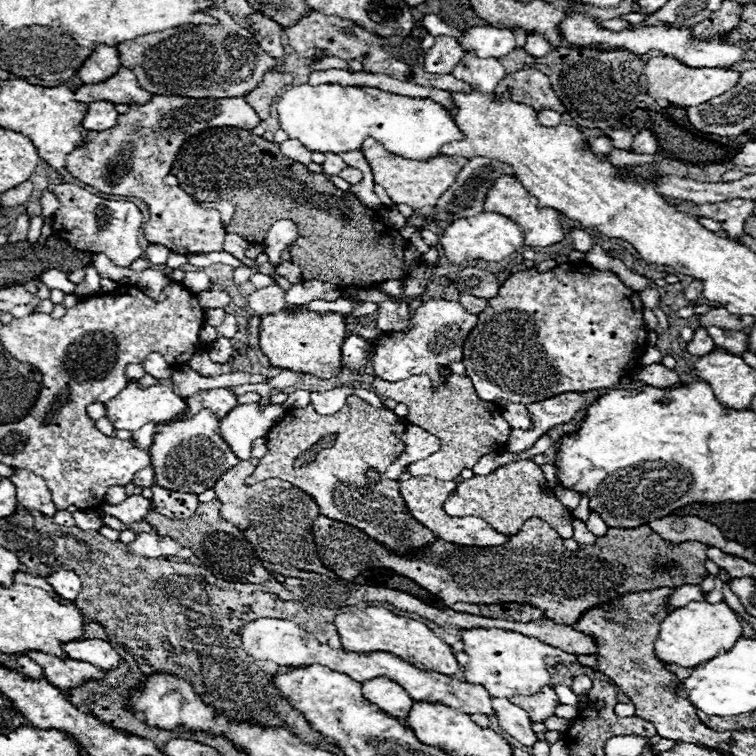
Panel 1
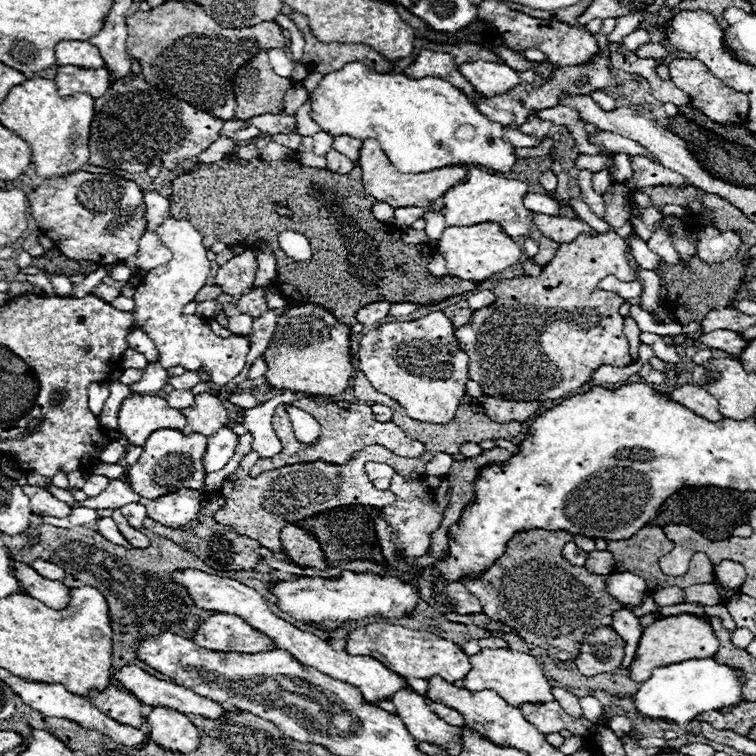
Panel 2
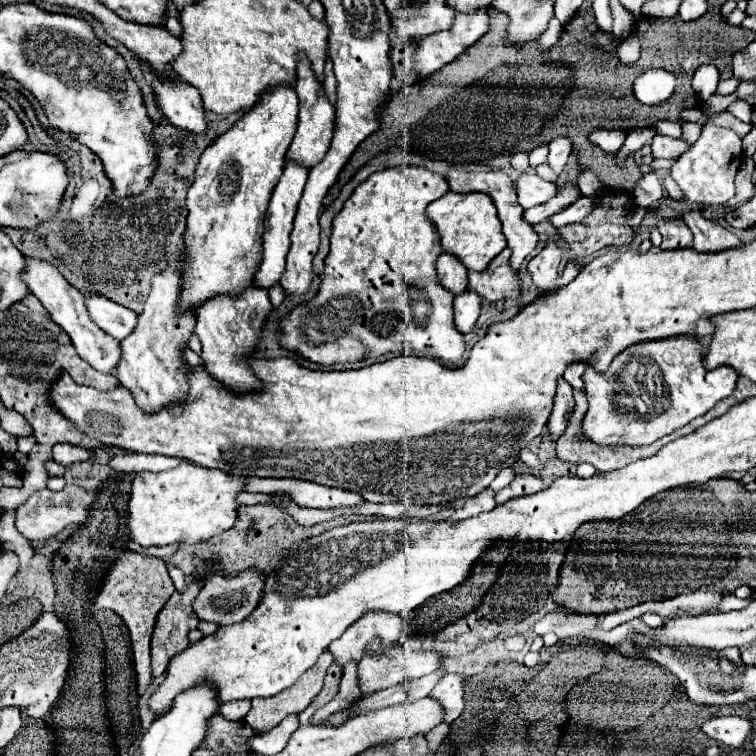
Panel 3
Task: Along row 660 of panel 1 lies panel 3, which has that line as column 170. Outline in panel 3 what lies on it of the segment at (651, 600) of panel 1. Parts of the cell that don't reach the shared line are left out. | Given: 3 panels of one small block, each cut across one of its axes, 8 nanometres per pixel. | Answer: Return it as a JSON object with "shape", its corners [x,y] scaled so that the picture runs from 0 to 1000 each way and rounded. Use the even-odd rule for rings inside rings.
{"shape":[[[254,765],[243,786],[228,786],[217,807],[209,812],[201,839],[201,892],[214,894],[222,876],[251,854],[249,836],[262,828],[262,815],[254,807],[262,767]]]}

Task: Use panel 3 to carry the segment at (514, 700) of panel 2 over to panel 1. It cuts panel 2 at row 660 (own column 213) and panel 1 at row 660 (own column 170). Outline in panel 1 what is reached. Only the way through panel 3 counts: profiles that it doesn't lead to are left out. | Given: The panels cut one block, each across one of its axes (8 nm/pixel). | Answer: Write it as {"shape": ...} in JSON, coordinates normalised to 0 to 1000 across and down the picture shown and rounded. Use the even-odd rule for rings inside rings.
{"shape":[[[661,831],[611,833],[611,847],[616,852],[614,862],[622,868],[622,876],[614,881],[614,899],[619,905],[638,905],[651,923],[677,923],[685,918],[706,918],[720,907],[733,910],[728,892],[722,886],[720,868],[739,869],[750,877],[763,878],[763,865],[746,862],[725,852],[714,852],[712,847],[704,847],[693,839],[672,836]]]}

